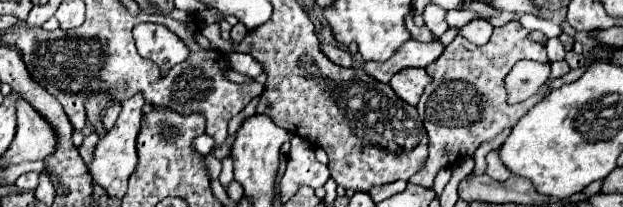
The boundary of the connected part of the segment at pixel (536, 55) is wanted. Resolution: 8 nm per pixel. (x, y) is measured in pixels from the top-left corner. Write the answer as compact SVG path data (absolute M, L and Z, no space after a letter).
M516 21L494 28L490 40L484 46L468 42L464 36L456 36L452 44L444 50L442 58L432 62L426 72L432 76L432 84L424 90L418 102L418 114L428 132L428 160L410 182L432 188L432 182L440 168L452 168L462 158L468 158L476 148L512 128L532 106L508 106L504 76L514 66L516 60L536 60L548 62L546 48L530 42L528 32Z

